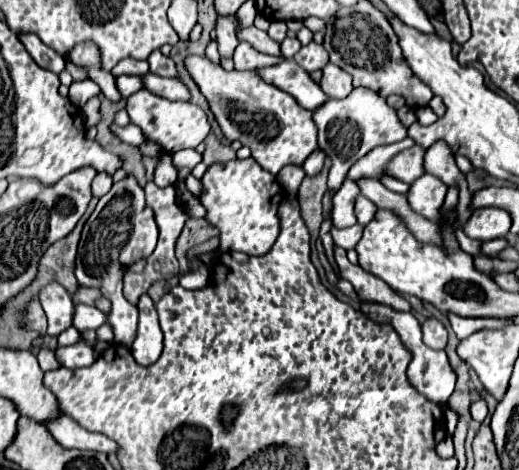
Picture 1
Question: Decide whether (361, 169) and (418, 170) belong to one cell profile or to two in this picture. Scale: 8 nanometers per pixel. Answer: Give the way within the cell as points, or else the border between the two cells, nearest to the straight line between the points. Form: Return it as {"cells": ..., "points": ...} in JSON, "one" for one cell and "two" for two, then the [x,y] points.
{"cells":"two","points":[[387,175],[388,164],[390,164],[390,162],[400,152],[403,152],[404,150],[412,148],[412,146],[416,145]]}

